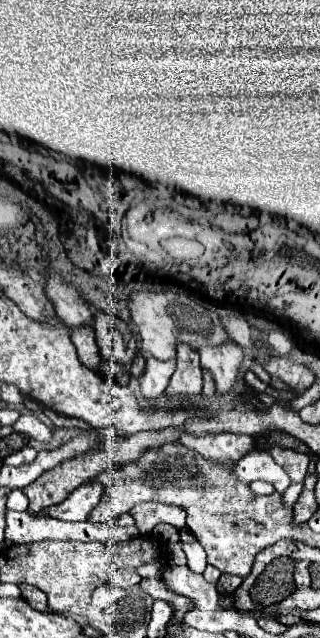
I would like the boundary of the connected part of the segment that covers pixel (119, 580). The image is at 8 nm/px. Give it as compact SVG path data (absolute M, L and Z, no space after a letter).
M122 568L122 570L114 572L114 574L108 578L108 582L110 582L112 586L118 586L118 588L134 586L134 584L138 584L140 580L142 580L142 578L138 576L136 568Z

